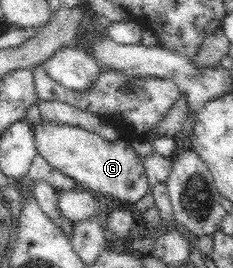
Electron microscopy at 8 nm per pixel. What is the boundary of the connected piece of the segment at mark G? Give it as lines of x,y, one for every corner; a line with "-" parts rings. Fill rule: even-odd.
41,118
36,125
31,124
31,128
38,155
56,171
88,187
88,191
92,189
96,193
102,193
106,197
110,195
110,199
124,201
124,203
136,203
146,195
148,191
146,171
136,151
124,139
106,141
106,138
100,137
93,131
51,122
44,118

